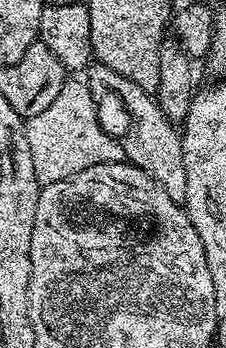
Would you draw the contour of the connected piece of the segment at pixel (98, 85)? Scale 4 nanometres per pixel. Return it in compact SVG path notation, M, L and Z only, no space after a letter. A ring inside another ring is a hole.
M103 65L89 66L86 71L86 82L97 111L104 111L104 91L120 91L120 95L124 95L124 103L128 103L128 107L132 107L132 111L136 111L136 131L140 131L140 134L134 138L135 150L144 154L135 156L136 166L141 167L147 175L151 175L163 187L167 187L174 202L183 204L186 197L186 166L183 165L181 132L174 129L173 124L169 123L155 98L138 85L134 85L134 81L130 81L130 77L122 77L122 73ZM144 135L148 135L147 140L141 142Z

